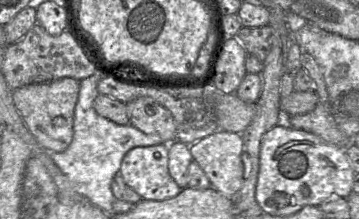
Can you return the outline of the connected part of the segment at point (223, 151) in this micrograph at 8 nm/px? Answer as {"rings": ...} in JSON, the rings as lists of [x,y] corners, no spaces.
{"rings":[[[218,129],[189,146],[193,161],[205,172],[211,187],[233,199],[244,181],[242,135]]]}

